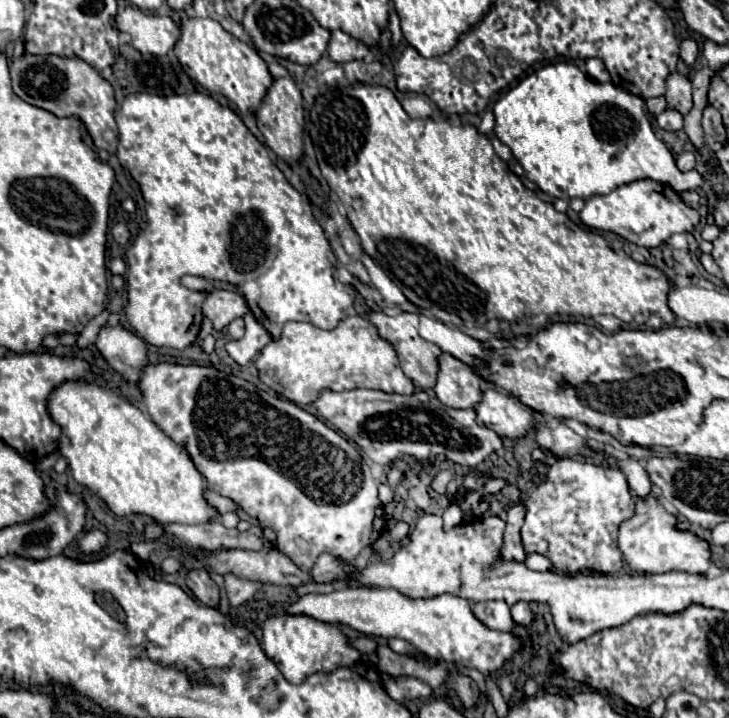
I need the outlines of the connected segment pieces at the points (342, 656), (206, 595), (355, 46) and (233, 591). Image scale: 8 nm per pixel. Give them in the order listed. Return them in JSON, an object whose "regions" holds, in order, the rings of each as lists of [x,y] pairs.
{"regions":[[[[277,614],[263,624],[261,648],[267,658],[277,662],[281,674],[293,682],[301,684],[313,672],[333,672],[341,666],[355,666],[359,662],[359,652],[349,646],[347,638],[339,632],[337,626],[323,624],[309,616],[289,616]]],[[[193,568],[187,574],[187,586],[191,588],[191,592],[207,606],[217,608],[219,604],[219,588],[217,584],[211,580],[211,576],[207,574],[205,568]]],[[[333,30],[329,48],[327,48],[331,60],[335,62],[351,62],[351,60],[361,60],[369,54],[369,46],[363,44],[361,40],[345,34],[343,30]]],[[[225,574],[225,584],[227,584],[227,596],[229,596],[231,606],[239,606],[251,600],[263,588],[263,582],[239,578],[235,574]]]]}

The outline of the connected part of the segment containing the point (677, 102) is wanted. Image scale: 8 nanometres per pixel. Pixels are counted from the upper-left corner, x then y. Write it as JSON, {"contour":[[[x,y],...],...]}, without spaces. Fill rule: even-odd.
{"contour":[[[675,70],[667,76],[665,84],[667,84],[665,98],[667,98],[669,106],[679,110],[681,114],[689,112],[689,108],[691,108],[691,80]]]}

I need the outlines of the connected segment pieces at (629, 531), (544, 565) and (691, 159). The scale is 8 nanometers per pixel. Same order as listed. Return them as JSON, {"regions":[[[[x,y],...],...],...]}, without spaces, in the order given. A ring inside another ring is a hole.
{"regions":[[[[647,496],[645,506],[647,506],[645,514],[633,514],[631,518],[619,524],[619,550],[623,552],[631,570],[643,574],[657,574],[669,570],[707,574],[711,566],[709,542],[697,538],[689,530],[679,530],[677,516],[671,514],[655,496]]],[[[529,554],[527,560],[525,560],[525,566],[531,568],[531,570],[541,570],[541,572],[543,570],[553,570],[553,564],[541,554]]],[[[683,152],[683,154],[677,156],[675,162],[677,162],[677,168],[681,172],[689,172],[689,170],[695,168],[695,154],[693,152]]]]}

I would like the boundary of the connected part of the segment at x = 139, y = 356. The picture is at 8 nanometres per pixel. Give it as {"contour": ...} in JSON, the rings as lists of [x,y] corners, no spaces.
{"contour":[[[103,326],[97,336],[97,350],[107,360],[107,364],[117,370],[125,382],[139,386],[141,372],[149,364],[145,344],[133,332],[127,332],[121,326],[107,328]]]}

